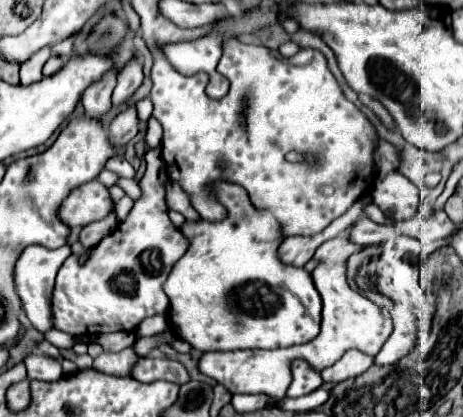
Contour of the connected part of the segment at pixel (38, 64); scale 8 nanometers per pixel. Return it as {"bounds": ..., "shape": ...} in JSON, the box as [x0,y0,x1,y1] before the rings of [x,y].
{"bounds":[21,48,51,86],"shape":[[[51,48],[39,50],[37,54],[33,54],[33,58],[29,58],[29,62],[25,62],[25,66],[21,66],[21,86],[35,84],[43,78],[41,68],[49,56],[51,56]]]}

